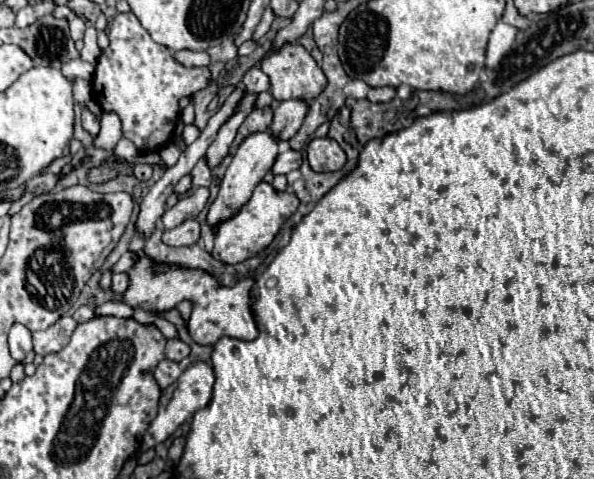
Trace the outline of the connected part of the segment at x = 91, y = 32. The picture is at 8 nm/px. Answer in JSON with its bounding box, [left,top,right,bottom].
[82,23,100,65]

